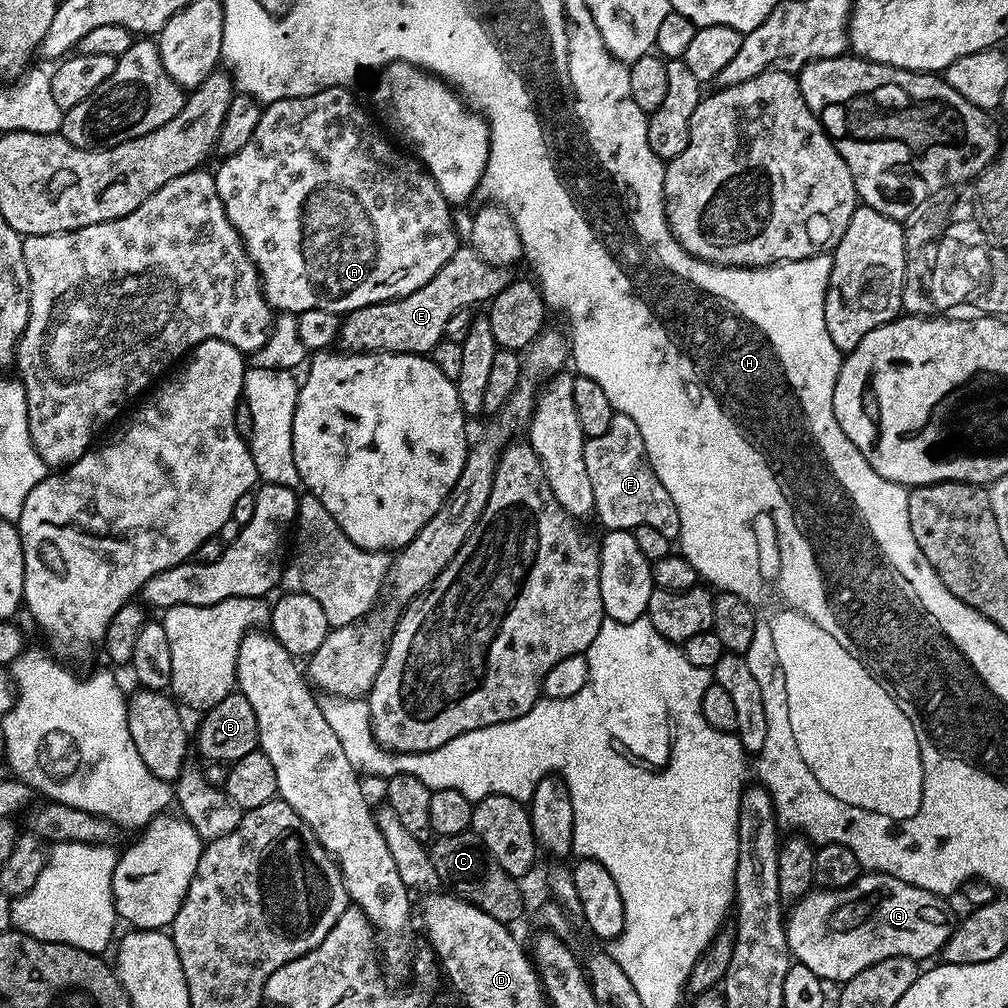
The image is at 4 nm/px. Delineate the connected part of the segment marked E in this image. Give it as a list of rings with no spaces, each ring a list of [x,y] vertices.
[[[471,246],[457,247],[446,266],[418,290],[396,300],[383,300],[356,308],[343,317],[338,344],[348,352],[415,352],[431,353],[439,340],[445,339],[446,322],[458,310],[491,302],[510,283],[507,268],[495,268]]]

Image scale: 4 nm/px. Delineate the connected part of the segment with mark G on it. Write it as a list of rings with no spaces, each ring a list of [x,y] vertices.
[[[865,871],[850,886],[813,890],[791,905],[792,913],[789,911],[786,916],[791,959],[806,966],[806,970],[814,970],[816,977],[825,982],[849,980],[854,978],[854,974],[866,970],[866,966],[874,966],[874,962],[886,958],[901,956],[924,962],[935,952],[936,955],[943,953],[944,943],[951,938],[954,919],[948,903],[945,897],[910,886],[910,882],[902,882],[881,872]]]

